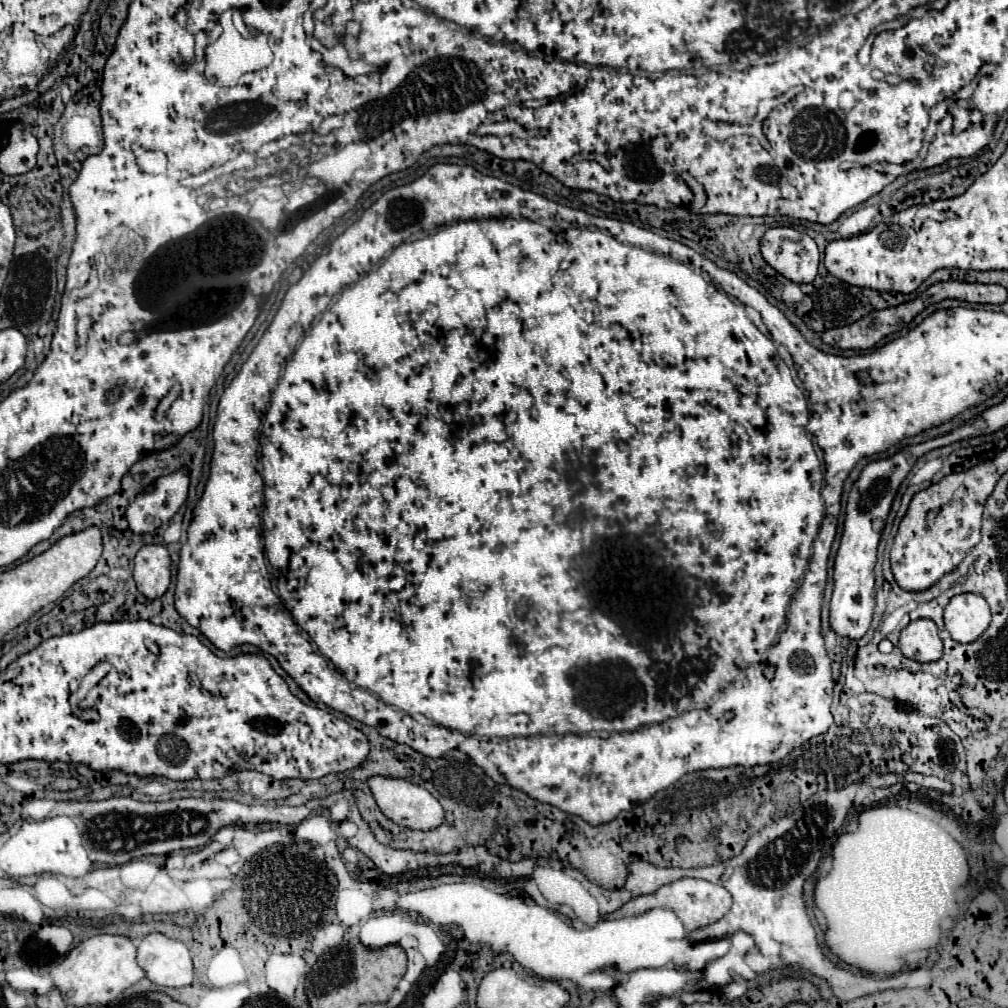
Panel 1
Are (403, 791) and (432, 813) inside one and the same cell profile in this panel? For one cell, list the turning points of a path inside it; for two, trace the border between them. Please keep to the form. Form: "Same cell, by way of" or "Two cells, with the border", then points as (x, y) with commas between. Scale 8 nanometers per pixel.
Same cell, by way of (417, 805)

